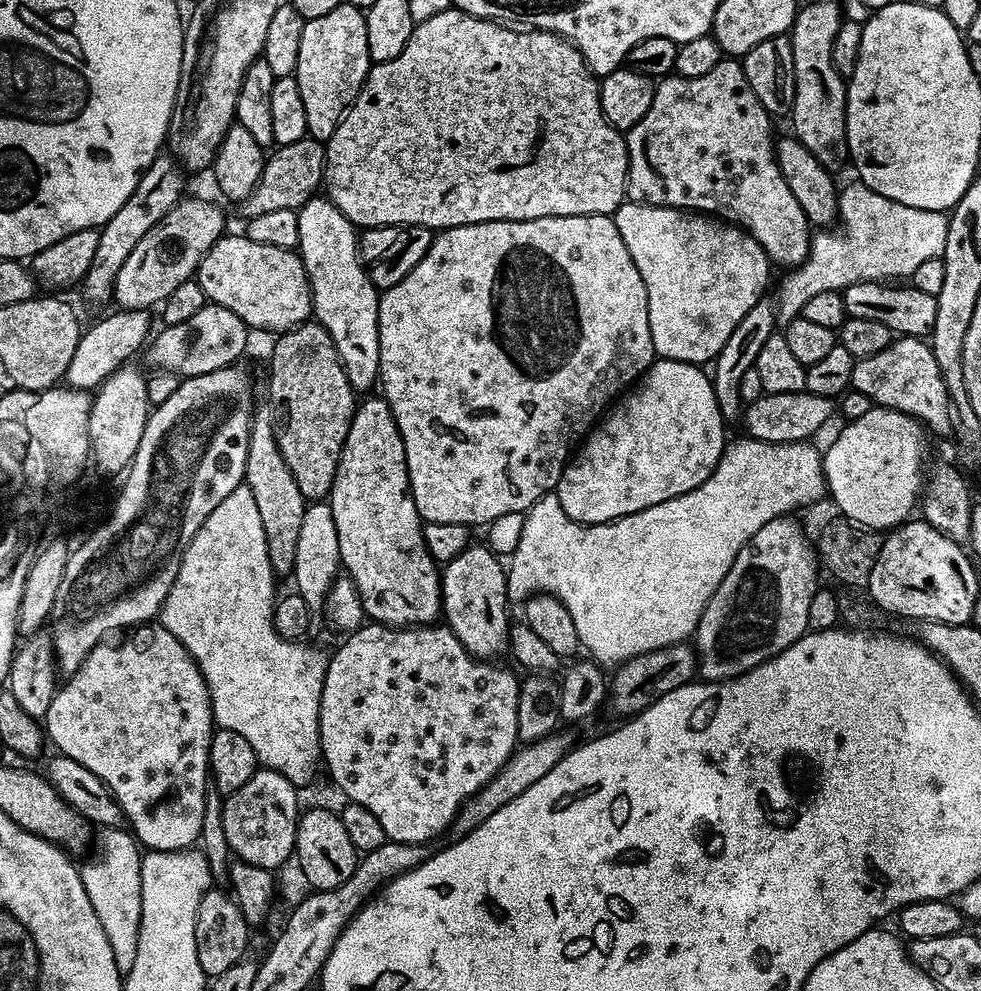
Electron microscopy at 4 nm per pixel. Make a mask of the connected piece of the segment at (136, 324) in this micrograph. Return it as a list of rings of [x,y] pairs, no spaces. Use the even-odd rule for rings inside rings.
[[[125,308],[115,310],[109,316],[101,318],[80,333],[80,341],[74,350],[74,358],[70,358],[70,366],[66,370],[64,380],[67,387],[95,390],[104,383],[104,379],[114,374],[119,368],[125,367],[136,351],[145,347],[149,339],[148,316],[143,308]],[[145,339],[145,340],[144,340]]]

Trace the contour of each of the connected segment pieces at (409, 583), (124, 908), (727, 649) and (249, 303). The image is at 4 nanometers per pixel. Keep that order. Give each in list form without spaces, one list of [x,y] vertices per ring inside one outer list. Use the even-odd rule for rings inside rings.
[[[372,398],[361,399],[352,415],[330,493],[330,505],[338,532],[340,563],[360,596],[360,605],[364,607],[365,617],[369,621],[398,628],[428,626],[442,612],[441,569],[433,560],[430,550],[426,550],[422,521],[414,506],[412,487],[408,481],[406,450],[390,406],[382,398],[368,399]]]
[[[120,826],[103,829],[99,833],[98,844],[99,840],[100,856],[94,857],[89,864],[79,865],[80,877],[82,886],[86,886],[86,898],[90,898],[90,906],[94,906],[94,914],[98,914],[102,930],[106,930],[106,938],[114,952],[114,962],[121,974],[126,974],[130,966],[134,966],[134,954],[140,933],[142,848],[131,831]]]
[[[786,515],[766,522],[738,550],[726,578],[706,602],[694,633],[698,672],[703,679],[723,682],[746,674],[808,631],[806,613],[818,587],[818,555],[813,541],[808,541],[799,522],[792,519],[796,518]]]
[[[225,234],[218,242],[214,242],[214,246],[210,246],[210,250],[206,250],[202,262],[196,267],[194,278],[204,291],[205,301],[226,306],[226,310],[238,314],[238,318],[242,318],[242,322],[252,330],[261,328],[264,332],[272,332],[271,334],[283,334],[305,323],[312,316],[308,275],[299,251],[291,248],[262,246],[262,242],[254,242],[246,234]]]

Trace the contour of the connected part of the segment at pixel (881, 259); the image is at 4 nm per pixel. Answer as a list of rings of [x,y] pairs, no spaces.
[[[859,180],[843,185],[839,193],[838,227],[813,235],[807,258],[789,271],[792,273],[774,295],[776,319],[781,325],[795,320],[806,301],[817,294],[840,292],[859,281],[910,278],[927,259],[943,257],[948,233],[945,213],[894,202]]]

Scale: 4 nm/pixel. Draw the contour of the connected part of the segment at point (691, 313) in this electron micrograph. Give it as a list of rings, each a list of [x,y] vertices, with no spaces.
[[[625,202],[616,209],[614,219],[618,226],[618,234],[622,234],[622,242],[626,242],[626,250],[630,250],[630,258],[634,262],[634,266],[638,266],[638,274],[642,274],[642,282],[646,282],[646,298],[648,299],[648,317],[650,318],[650,338],[652,339],[653,353],[657,357],[666,360],[684,360],[687,364],[695,364],[697,366],[707,359],[716,358],[717,354],[722,350],[722,346],[726,346],[726,338],[730,338],[734,326],[738,326],[738,322],[742,322],[742,318],[746,318],[750,306],[757,304],[765,295],[764,287],[768,284],[770,261],[768,255],[762,250],[760,243],[749,232],[744,231],[742,228],[737,228],[734,224],[727,223],[719,218],[713,218],[708,214],[701,214],[682,208],[663,208],[653,204]]]

